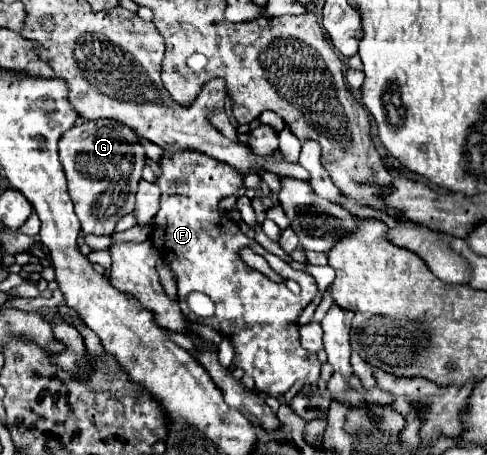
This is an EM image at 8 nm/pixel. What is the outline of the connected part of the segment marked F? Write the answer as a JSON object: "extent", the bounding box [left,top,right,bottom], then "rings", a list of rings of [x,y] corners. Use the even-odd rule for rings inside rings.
{"extent":[152,150,320,398],"rings":[[[164,150],[162,158],[156,162],[160,168],[160,176],[156,176],[156,184],[162,190],[160,196],[160,210],[158,214],[152,218],[152,246],[160,252],[162,260],[168,264],[168,268],[172,270],[174,278],[176,278],[176,286],[178,286],[178,304],[182,314],[188,320],[196,320],[202,322],[214,330],[218,330],[224,338],[230,340],[236,356],[234,356],[234,366],[240,368],[246,376],[254,378],[256,390],[270,394],[272,398],[286,394],[296,382],[304,382],[308,386],[316,386],[318,378],[320,378],[320,360],[314,352],[304,350],[300,346],[300,334],[298,334],[298,318],[300,312],[312,302],[314,294],[318,292],[316,280],[314,276],[292,268],[286,260],[278,258],[276,254],[268,252],[264,246],[260,246],[256,240],[248,238],[234,220],[228,218],[228,214],[220,208],[220,200],[226,196],[236,194],[242,188],[242,180],[244,176],[232,168],[226,162],[220,162],[216,158],[210,158],[204,152],[198,150],[176,150],[176,152],[168,152]],[[250,248],[256,254],[260,254],[270,268],[284,280],[296,280],[302,288],[300,294],[292,294],[284,282],[272,282],[268,276],[264,276],[262,272],[250,268],[242,258],[240,258],[240,250]],[[190,292],[204,292],[216,306],[214,316],[210,318],[196,318],[194,312],[188,308],[186,304],[186,296]]]}

